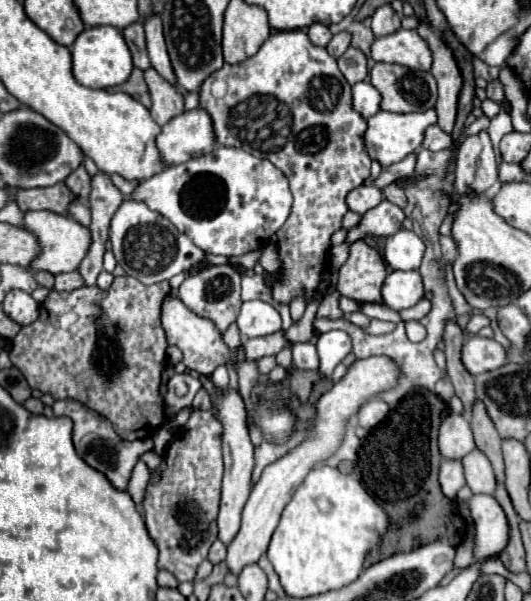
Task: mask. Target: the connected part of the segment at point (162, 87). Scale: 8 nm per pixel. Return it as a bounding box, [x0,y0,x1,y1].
[145,67,183,125]

